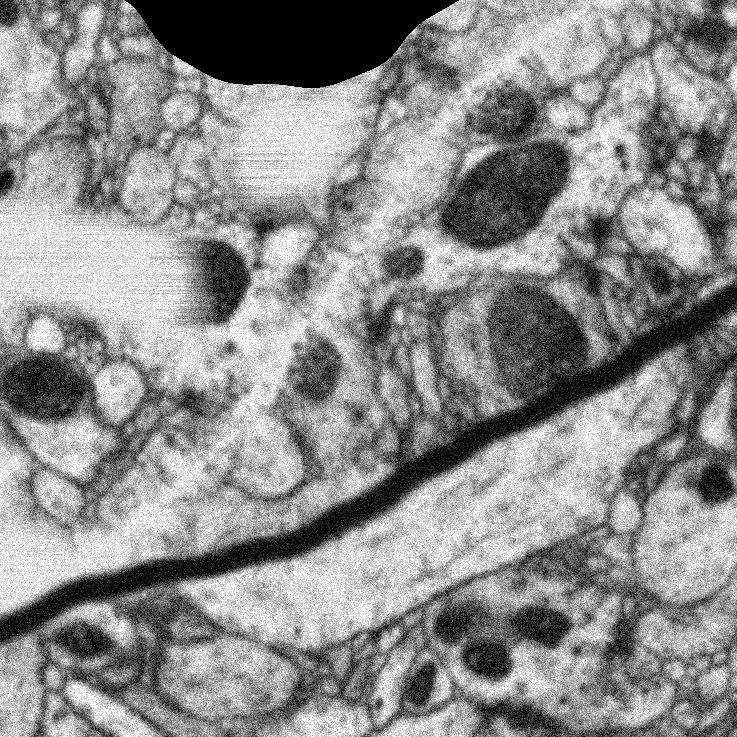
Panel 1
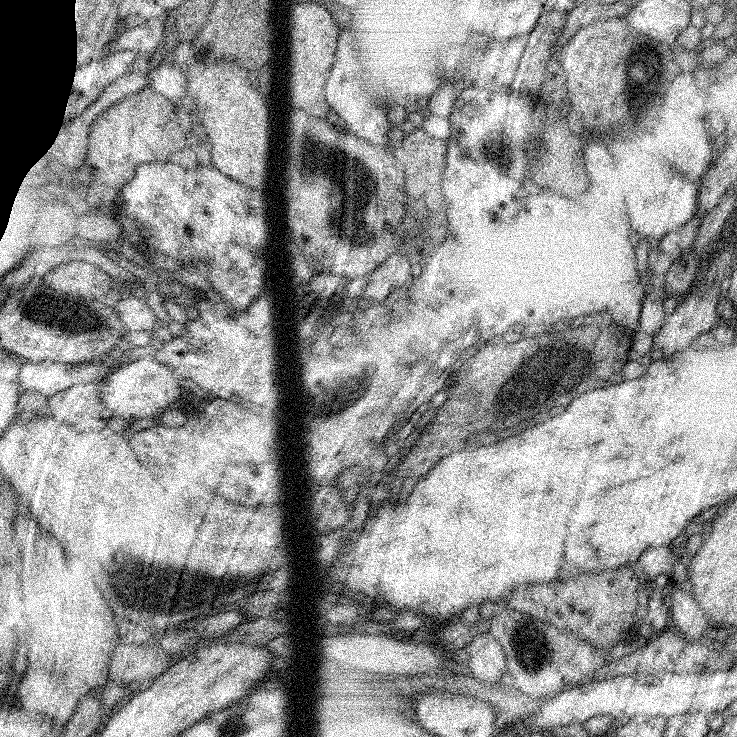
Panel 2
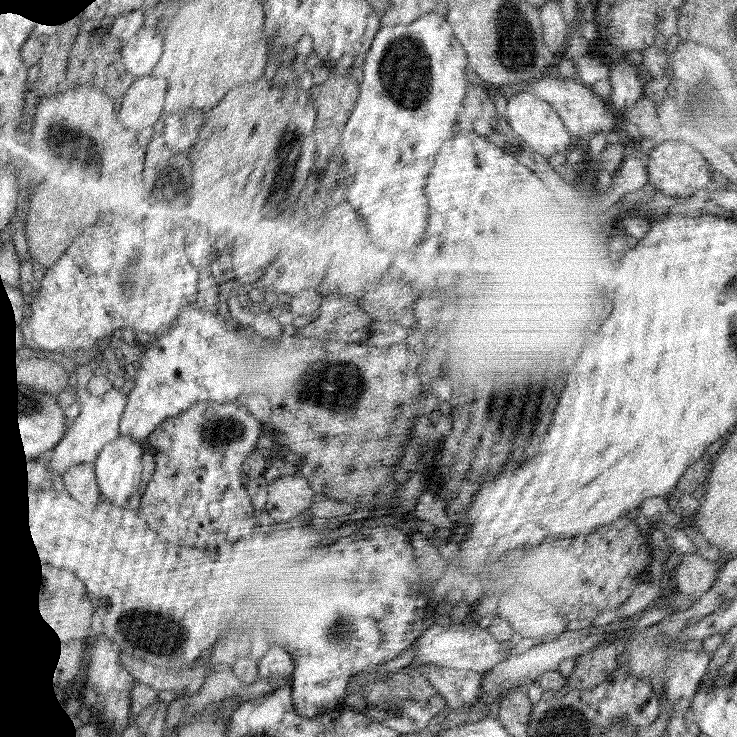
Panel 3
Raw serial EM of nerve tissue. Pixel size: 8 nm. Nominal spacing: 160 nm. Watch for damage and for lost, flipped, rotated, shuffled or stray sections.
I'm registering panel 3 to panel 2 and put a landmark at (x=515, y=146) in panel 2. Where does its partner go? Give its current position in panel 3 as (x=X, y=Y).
(x=417, y=81)

